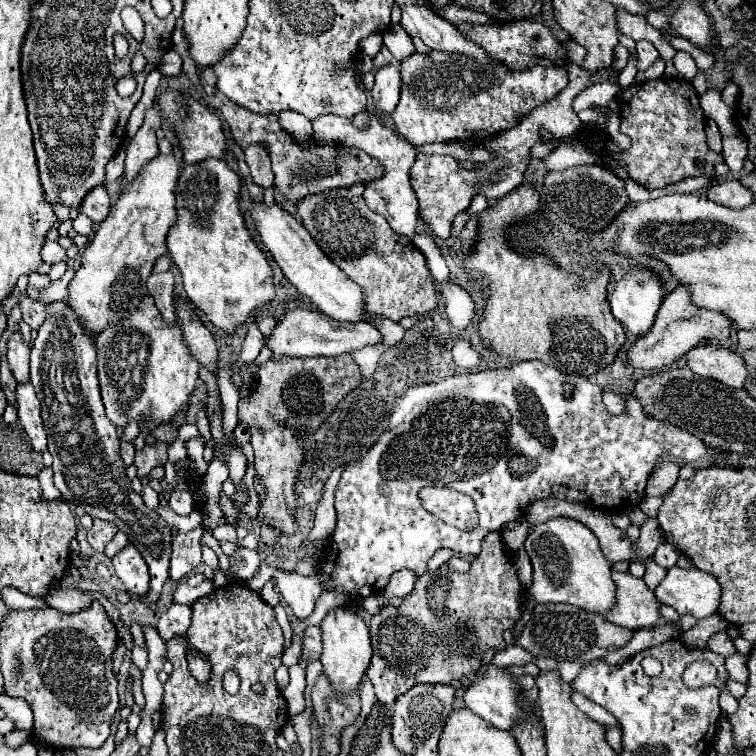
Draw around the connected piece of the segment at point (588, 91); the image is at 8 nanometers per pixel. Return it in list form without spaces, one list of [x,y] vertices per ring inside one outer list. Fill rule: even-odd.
[[[600,82],[595,86],[585,88],[579,96],[573,100],[572,107],[575,112],[581,112],[585,108],[591,108],[593,104],[599,106],[608,106],[611,100],[615,100],[615,96],[621,92],[619,84],[611,84],[610,82]]]

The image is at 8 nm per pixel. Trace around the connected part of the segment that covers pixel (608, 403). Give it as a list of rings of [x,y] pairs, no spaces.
[[[605,392],[603,394],[603,402],[605,402],[605,408],[611,412],[611,414],[621,414],[623,408],[625,408],[625,402],[619,394],[615,392]]]

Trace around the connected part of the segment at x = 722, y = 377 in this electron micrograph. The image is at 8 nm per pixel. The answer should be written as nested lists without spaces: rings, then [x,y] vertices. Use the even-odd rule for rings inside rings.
[[[707,344],[695,346],[687,354],[687,366],[705,378],[715,378],[731,388],[743,388],[747,380],[747,366],[739,352]]]

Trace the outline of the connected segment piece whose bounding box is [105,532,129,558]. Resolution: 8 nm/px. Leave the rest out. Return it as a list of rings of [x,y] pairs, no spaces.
[[[117,532],[115,534],[115,538],[107,544],[107,548],[105,548],[105,556],[107,558],[113,558],[123,546],[127,546],[129,544],[129,540],[127,540],[127,536],[123,536],[123,532]]]

